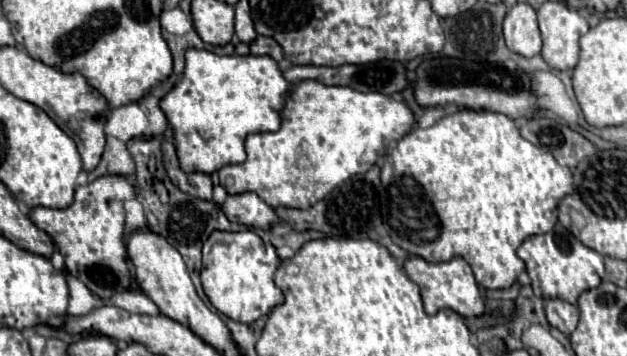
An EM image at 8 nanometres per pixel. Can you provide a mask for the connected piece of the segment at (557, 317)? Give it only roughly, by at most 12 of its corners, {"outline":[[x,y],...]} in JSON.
{"outline":[[546,299],[548,323],[570,335],[578,325],[578,307]]}

